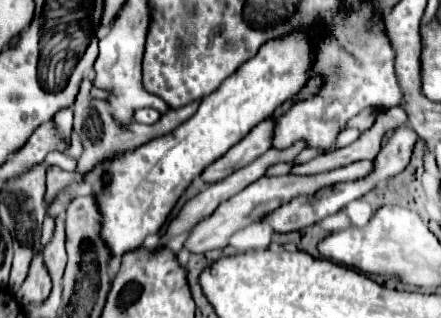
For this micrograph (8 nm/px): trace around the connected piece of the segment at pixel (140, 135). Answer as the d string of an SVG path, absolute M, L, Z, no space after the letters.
M88 78L82 80L80 84L80 92L74 104L74 132L80 136L82 142L82 156L78 158L78 166L74 172L66 172L58 166L48 166L48 174L46 174L46 196L44 196L44 204L46 208L50 206L50 202L54 202L54 196L58 196L62 190L66 190L72 182L82 182L82 178L94 170L94 166L98 166L98 162L102 162L102 158L114 158L114 154L126 154L126 150L136 150L138 146L166 136L170 134L174 128L178 128L182 122L186 122L188 118L192 118L192 114L198 110L200 102L192 102L190 106L184 106L182 110L168 110L156 124L146 126L146 124L128 124L128 126L118 126L108 110L108 102L100 100L100 98L92 98L90 96L90 82Z

